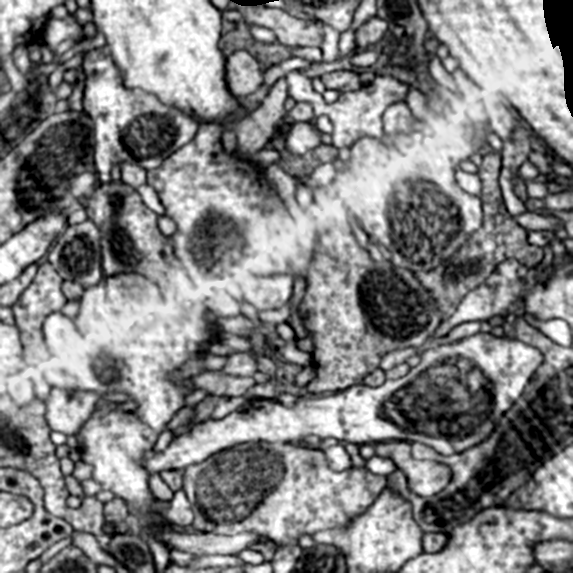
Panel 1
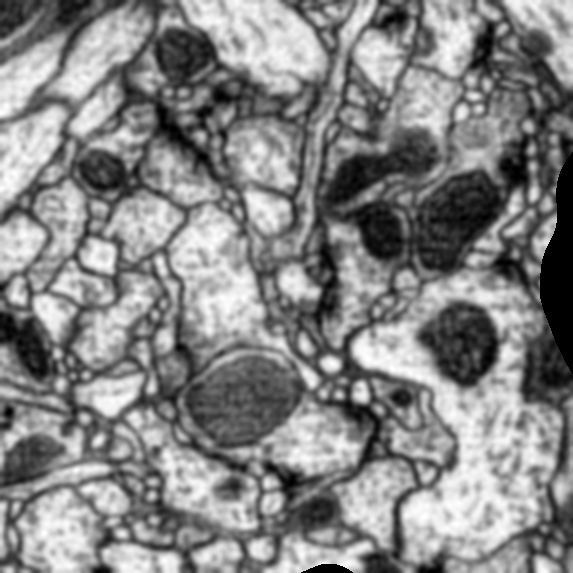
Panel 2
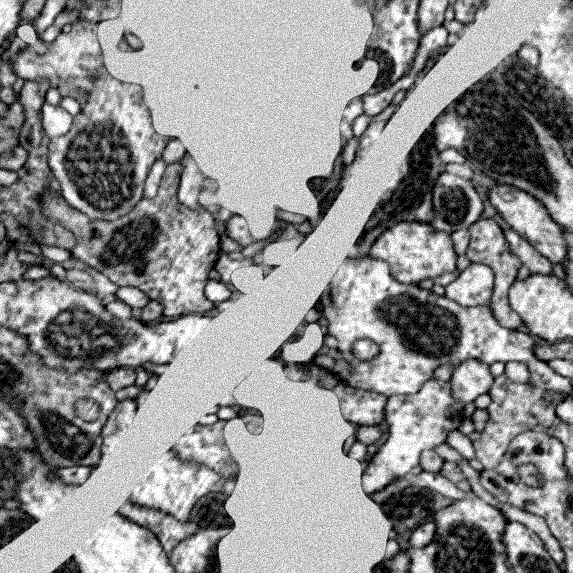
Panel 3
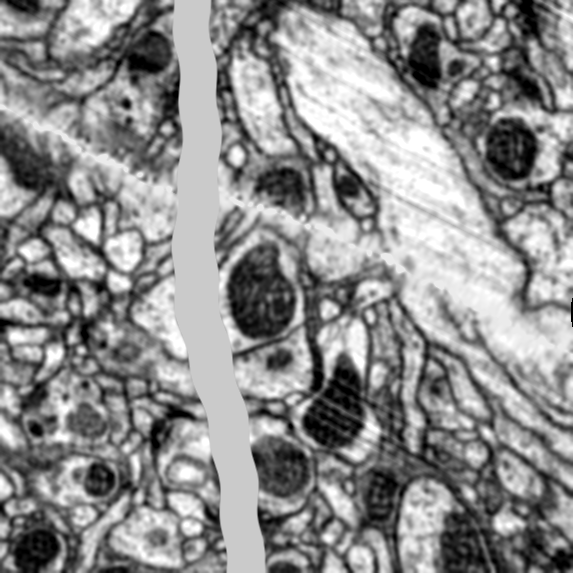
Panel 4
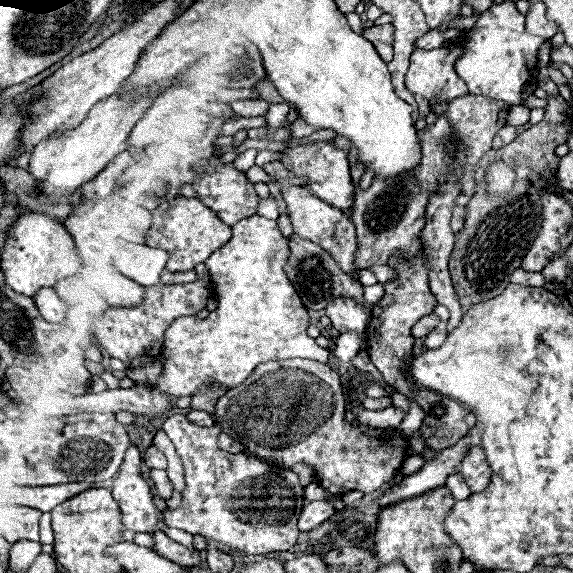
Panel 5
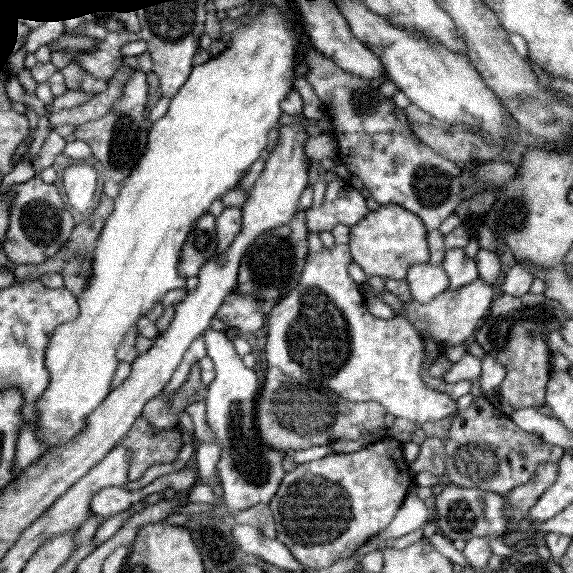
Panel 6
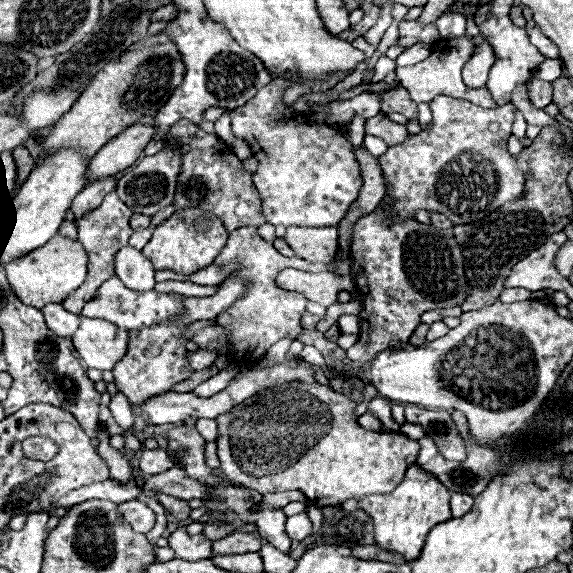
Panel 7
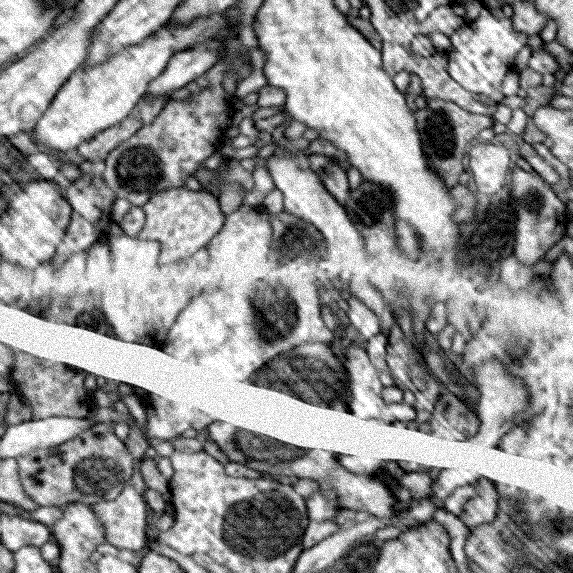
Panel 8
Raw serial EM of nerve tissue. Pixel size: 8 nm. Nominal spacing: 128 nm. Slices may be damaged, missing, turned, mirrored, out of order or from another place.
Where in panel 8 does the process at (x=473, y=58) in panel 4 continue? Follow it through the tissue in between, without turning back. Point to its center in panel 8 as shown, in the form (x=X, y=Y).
(x=444, y=127)

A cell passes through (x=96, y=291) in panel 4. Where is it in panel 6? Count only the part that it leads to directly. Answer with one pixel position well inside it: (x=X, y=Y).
(x=454, y=354)

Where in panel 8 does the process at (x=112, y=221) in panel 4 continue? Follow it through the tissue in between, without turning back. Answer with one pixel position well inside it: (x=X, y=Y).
(x=133, y=223)

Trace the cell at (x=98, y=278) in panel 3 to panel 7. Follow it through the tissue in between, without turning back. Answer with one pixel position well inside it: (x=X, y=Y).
(x=538, y=272)

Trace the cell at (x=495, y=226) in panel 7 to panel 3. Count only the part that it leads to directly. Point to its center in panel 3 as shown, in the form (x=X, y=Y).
(x=17, y=205)

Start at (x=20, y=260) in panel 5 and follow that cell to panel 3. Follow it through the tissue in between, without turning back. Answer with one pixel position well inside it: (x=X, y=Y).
(x=544, y=305)

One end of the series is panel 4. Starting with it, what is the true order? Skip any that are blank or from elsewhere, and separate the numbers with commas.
4, 6, 8, 5, 2, 7, 1, 3

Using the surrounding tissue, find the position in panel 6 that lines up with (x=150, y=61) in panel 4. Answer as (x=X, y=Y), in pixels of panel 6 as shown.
(x=361, y=109)

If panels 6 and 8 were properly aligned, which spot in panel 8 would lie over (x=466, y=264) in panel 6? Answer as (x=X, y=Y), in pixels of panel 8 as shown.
(x=101, y=251)

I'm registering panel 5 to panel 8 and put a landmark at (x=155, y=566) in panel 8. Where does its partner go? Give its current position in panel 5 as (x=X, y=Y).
(x=154, y=544)

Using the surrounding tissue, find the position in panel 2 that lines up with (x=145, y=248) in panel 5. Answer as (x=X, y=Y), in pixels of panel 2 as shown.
(x=101, y=241)

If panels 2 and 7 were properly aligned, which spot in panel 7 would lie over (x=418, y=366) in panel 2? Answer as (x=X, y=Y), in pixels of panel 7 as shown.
(x=454, y=394)

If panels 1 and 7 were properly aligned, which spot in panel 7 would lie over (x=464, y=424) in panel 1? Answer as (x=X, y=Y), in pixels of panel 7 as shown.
(x=504, y=392)

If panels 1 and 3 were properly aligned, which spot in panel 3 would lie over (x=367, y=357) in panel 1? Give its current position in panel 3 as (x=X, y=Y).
(x=155, y=289)

